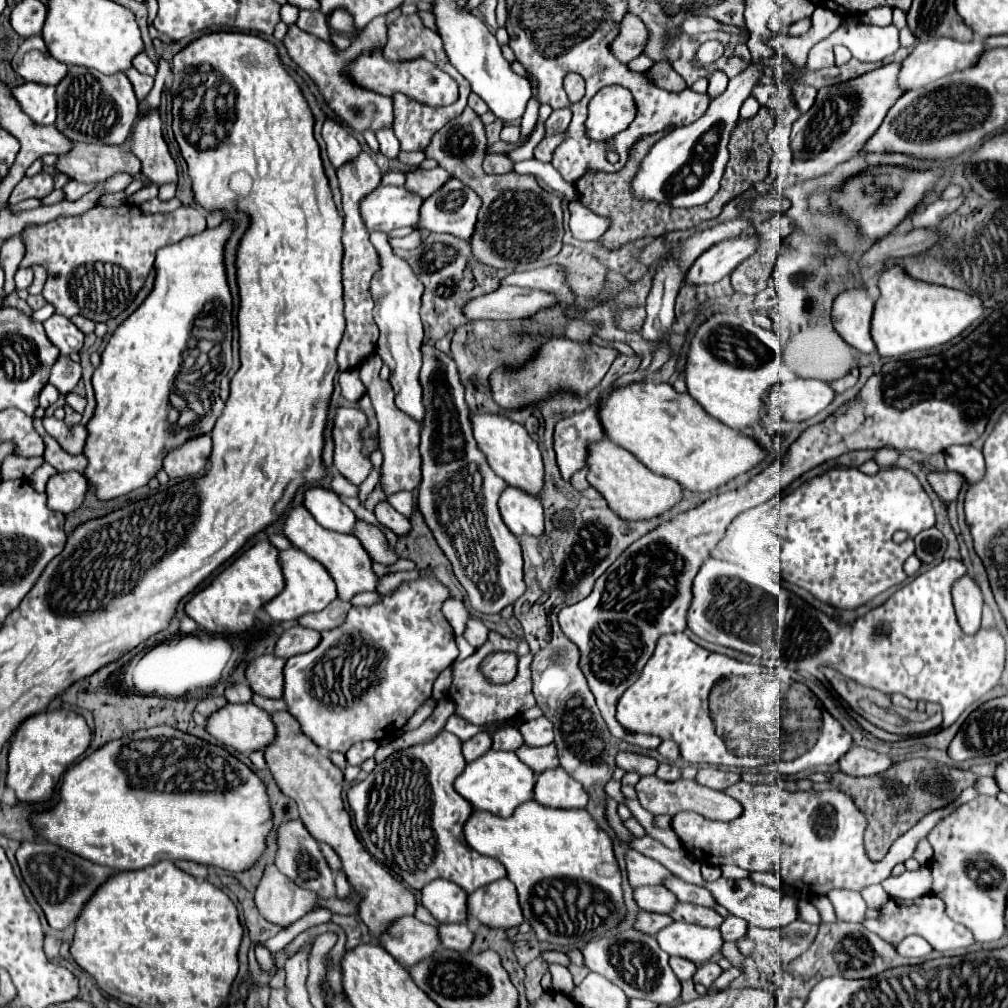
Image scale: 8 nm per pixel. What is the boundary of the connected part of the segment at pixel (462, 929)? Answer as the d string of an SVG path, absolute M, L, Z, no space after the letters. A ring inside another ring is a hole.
M442 923L438 927L438 937L446 949L454 951L466 951L472 945L472 933L466 923Z

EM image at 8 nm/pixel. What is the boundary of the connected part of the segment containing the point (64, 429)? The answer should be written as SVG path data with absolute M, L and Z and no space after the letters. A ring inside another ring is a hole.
M48 417L44 419L44 427L48 431L50 437L54 437L60 447L70 453L70 455L80 455L84 449L84 441L86 441L86 427L84 425L74 425L68 427L64 421L58 421L56 417Z

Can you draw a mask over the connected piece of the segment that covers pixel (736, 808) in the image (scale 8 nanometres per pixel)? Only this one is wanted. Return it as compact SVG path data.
M646 775L646 777L640 777L640 781L636 785L636 795L638 795L640 805L646 811L650 811L652 815L676 815L684 809L694 809L696 813L700 813L708 819L732 821L732 819L740 817L740 813L742 813L742 805L736 799L730 799L722 791L702 787L702 785L686 781L686 779L678 779L678 781L668 783L668 781L662 781L662 779L654 777L654 775Z

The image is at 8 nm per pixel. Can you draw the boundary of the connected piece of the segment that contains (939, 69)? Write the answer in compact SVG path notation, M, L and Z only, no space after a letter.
M928 39L926 43L918 43L912 55L908 55L902 61L902 67L898 73L898 87L906 93L912 89L920 89L928 83L934 83L936 79L942 79L950 73L972 67L974 63L978 63L982 51L984 51L984 45L980 39L974 39L970 43L958 43L954 39Z

